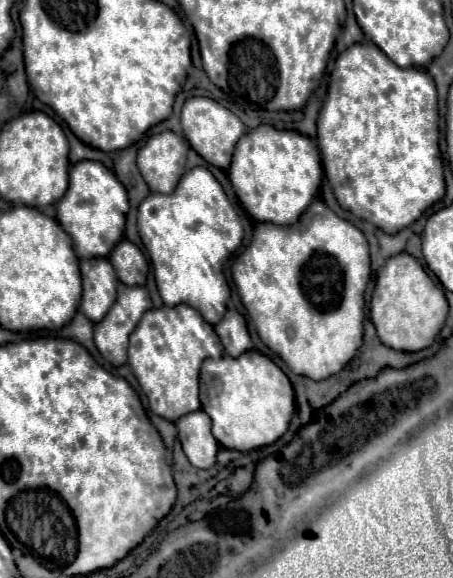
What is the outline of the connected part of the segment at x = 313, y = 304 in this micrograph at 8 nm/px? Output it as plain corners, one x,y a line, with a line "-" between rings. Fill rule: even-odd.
315,199
293,225
259,223
251,245
233,261
231,277
261,341
275,351
293,373
313,381
339,373
357,353
363,339
363,291
367,289
369,243
349,221
337,217
321,199

